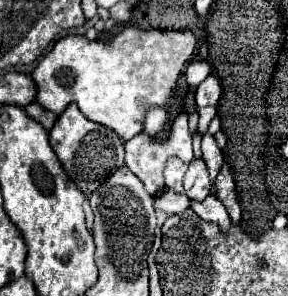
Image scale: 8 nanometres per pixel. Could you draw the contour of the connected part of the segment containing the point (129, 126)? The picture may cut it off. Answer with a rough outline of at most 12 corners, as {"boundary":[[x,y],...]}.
{"boundary":[[190,29],[66,35],[38,63],[36,101],[70,103],[128,141],[170,107]]}

